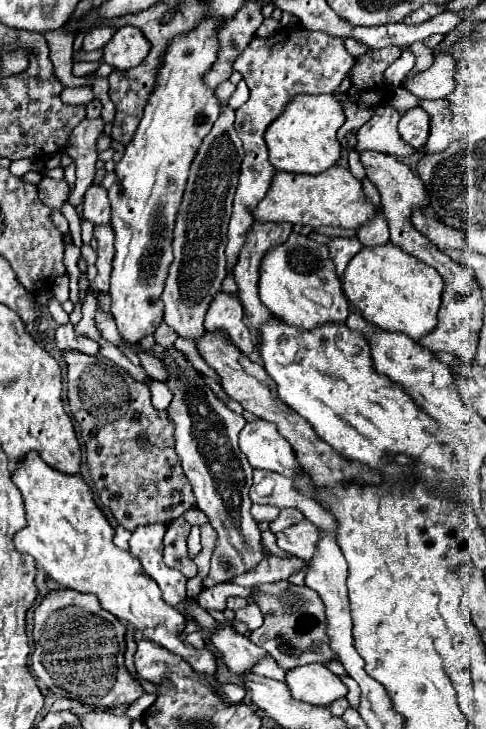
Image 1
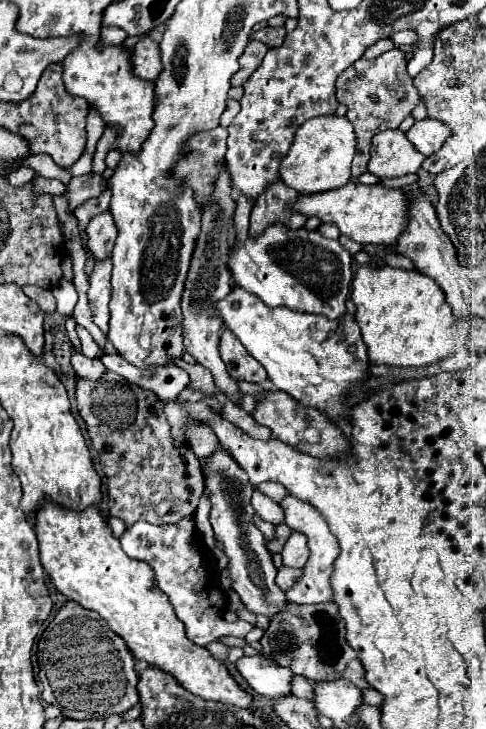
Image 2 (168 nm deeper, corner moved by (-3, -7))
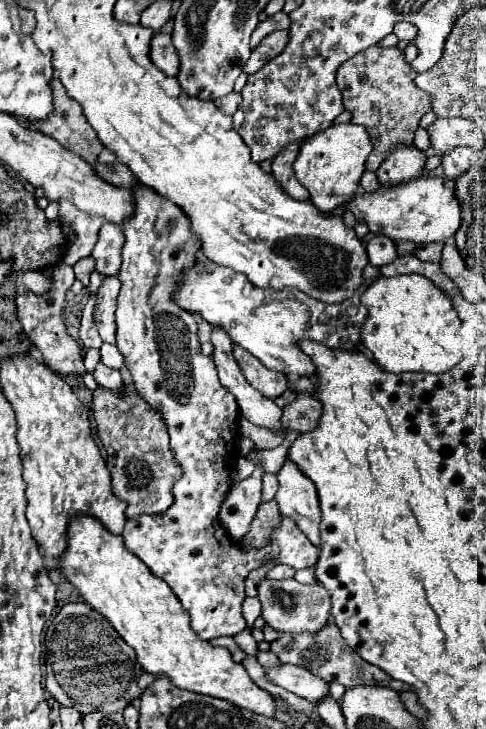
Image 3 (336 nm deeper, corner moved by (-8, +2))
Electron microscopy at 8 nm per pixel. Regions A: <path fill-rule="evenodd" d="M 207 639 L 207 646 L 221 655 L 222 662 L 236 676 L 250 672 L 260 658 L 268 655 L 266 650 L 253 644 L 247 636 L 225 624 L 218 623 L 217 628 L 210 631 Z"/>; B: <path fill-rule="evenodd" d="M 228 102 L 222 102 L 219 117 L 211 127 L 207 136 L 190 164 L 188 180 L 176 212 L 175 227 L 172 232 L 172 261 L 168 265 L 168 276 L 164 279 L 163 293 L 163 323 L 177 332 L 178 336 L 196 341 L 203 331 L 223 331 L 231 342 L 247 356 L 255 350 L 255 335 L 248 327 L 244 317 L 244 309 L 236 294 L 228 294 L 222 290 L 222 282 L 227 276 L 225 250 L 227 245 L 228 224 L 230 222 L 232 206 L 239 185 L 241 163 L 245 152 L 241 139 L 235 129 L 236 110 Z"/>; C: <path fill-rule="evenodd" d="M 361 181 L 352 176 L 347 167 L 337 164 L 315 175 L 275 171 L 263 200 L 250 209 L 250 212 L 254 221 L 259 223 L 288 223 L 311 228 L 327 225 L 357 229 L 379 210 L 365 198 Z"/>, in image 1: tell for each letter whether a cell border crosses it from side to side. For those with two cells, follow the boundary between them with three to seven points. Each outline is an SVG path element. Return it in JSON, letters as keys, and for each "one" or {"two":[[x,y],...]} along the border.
{"A":"one","B":{"two":[[221,290],[212,298],[204,314],[203,326],[205,329]]},"C":"one"}

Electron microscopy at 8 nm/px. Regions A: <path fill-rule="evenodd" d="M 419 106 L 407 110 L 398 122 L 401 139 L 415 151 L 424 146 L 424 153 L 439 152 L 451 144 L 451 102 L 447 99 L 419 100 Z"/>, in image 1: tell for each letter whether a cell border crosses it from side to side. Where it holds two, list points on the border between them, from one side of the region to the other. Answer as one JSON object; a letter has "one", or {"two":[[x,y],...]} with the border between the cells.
{"A":{"two":[[418,107],[422,107],[429,117],[428,135],[425,145]]}}

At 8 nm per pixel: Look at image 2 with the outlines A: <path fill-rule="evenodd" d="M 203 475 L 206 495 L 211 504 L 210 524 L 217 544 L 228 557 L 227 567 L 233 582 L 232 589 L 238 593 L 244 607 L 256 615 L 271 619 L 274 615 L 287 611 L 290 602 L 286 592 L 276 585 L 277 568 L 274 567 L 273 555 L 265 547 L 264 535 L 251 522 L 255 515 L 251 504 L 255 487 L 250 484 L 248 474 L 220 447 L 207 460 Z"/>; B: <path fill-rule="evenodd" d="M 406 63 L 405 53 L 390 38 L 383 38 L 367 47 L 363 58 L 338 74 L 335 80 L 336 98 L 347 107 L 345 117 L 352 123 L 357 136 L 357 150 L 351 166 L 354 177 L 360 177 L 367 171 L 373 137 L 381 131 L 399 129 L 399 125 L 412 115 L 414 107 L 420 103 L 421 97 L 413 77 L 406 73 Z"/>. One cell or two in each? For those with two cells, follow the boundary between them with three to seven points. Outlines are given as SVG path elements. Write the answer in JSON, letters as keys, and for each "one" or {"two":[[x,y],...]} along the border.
{"A":"one","B":{"two":[[396,47],[373,58],[363,58]]}}

